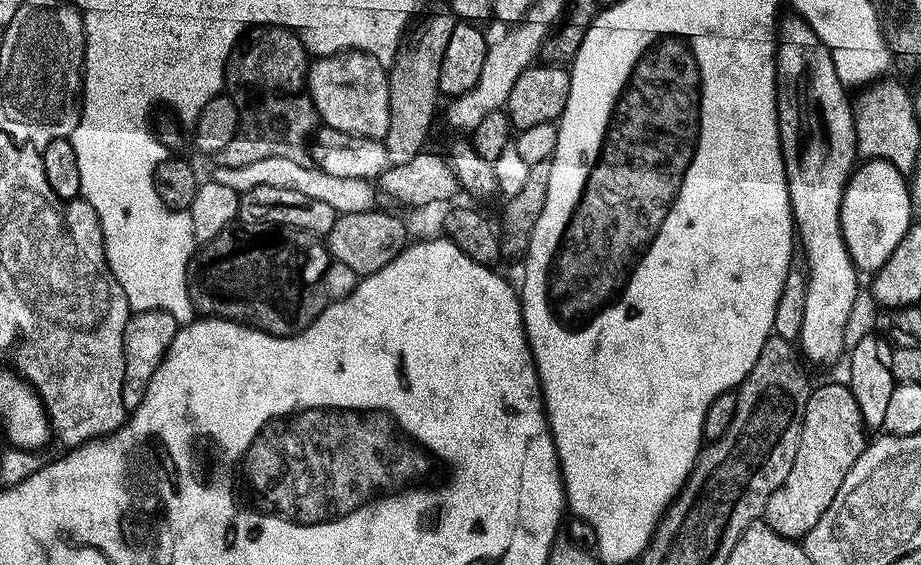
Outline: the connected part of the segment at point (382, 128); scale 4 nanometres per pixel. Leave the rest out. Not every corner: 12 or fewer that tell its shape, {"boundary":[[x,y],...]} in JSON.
{"boundary":[[364,52],[311,65],[317,117],[385,141],[389,73]]}

